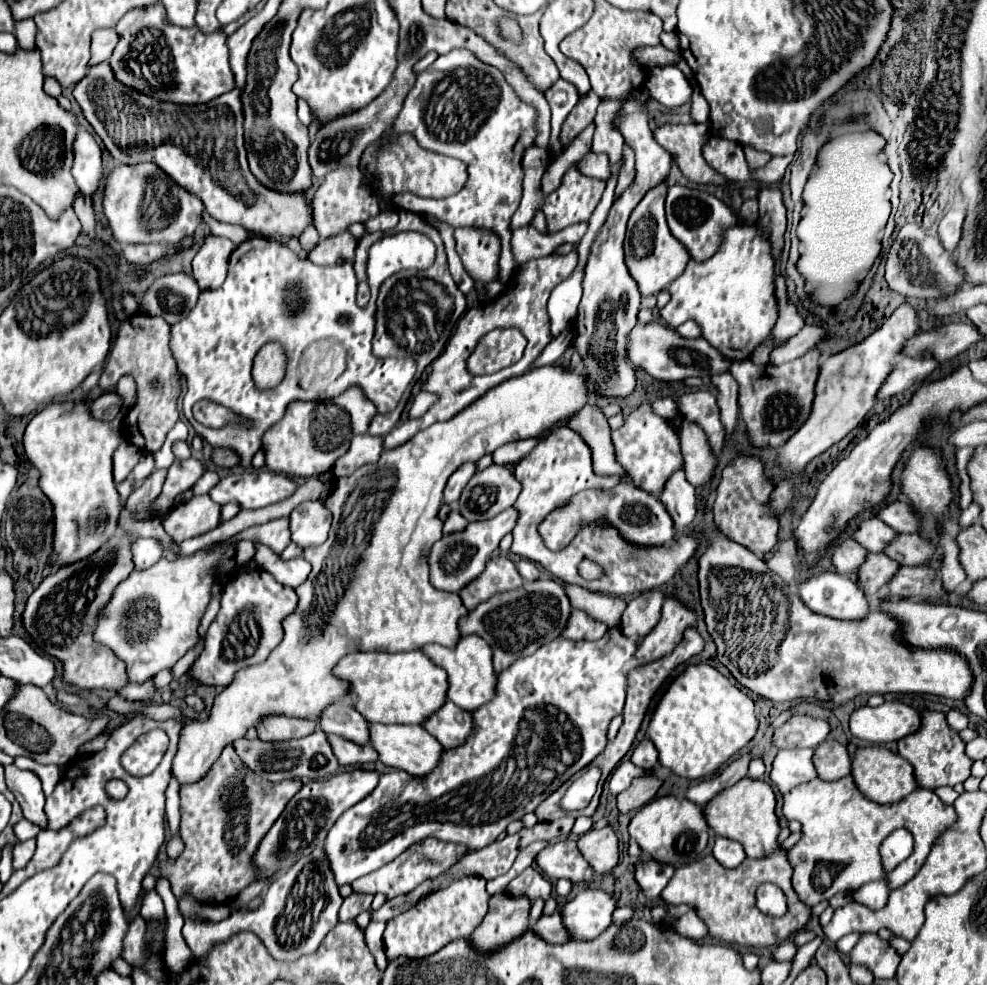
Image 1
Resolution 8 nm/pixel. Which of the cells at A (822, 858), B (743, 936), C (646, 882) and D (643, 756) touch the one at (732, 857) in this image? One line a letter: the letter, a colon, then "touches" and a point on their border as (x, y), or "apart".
A: apart
B: touches (723, 865)
C: apart
D: apart

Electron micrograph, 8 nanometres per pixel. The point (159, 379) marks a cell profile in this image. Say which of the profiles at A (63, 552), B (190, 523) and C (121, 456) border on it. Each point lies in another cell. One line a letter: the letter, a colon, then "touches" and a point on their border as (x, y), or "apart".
A: touches (122, 427)
B: apart
C: touches (134, 445)

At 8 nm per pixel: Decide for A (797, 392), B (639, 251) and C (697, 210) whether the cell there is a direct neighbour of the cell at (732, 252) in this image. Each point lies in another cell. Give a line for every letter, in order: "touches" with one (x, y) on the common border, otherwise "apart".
A: touches (741, 360)
B: touches (680, 273)
C: touches (718, 247)

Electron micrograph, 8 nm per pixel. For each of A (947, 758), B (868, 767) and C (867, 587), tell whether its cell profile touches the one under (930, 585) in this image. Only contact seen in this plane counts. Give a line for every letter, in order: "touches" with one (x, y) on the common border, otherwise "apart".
A: apart
B: apart
C: touches (891, 577)

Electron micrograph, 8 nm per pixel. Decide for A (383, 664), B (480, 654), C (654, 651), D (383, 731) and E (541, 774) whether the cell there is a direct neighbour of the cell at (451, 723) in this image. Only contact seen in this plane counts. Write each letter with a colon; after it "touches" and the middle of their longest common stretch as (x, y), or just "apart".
A: touches (434, 711)
B: touches (458, 705)
C: apart
D: touches (433, 736)
E: touches (466, 737)

